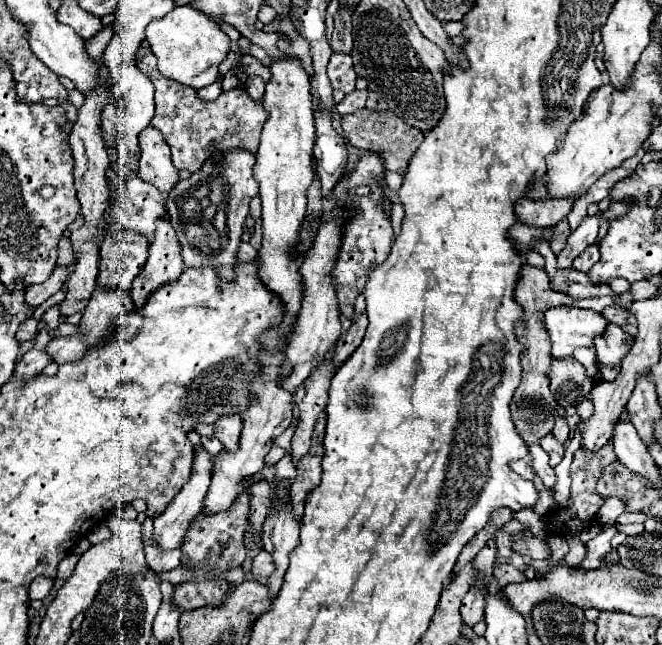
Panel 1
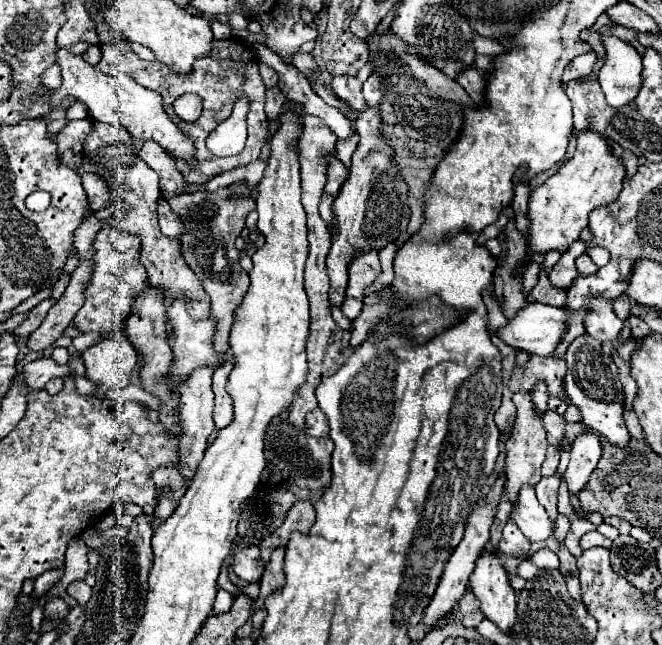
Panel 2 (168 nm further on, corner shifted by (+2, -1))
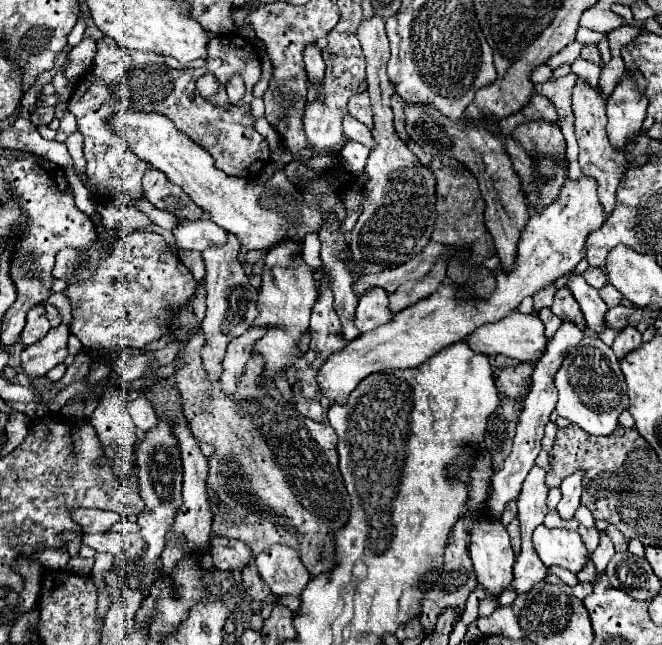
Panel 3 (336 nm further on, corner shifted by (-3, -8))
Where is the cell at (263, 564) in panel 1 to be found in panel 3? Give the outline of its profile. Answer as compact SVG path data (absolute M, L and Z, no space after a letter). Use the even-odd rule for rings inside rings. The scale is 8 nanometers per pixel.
M214 537L210 555L212 555L214 567L220 571L244 569L252 559L252 551L248 551L244 543L240 543L238 539L228 539L228 537Z

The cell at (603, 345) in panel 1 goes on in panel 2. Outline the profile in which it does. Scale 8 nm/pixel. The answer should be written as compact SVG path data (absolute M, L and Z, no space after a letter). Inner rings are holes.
M601 296L589 298L587 316L585 316L585 330L589 336L597 338L599 342L611 342L617 338L623 322L613 312L613 302Z

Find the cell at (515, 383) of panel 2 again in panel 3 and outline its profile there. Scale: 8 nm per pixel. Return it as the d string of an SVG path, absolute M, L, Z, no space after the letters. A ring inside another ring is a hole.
M520 363L516 367L506 367L506 369L494 369L496 373L496 385L498 391L506 393L508 397L512 397L514 401L520 403L520 395L524 395L524 379L528 379L528 375L532 375L534 367L528 363Z

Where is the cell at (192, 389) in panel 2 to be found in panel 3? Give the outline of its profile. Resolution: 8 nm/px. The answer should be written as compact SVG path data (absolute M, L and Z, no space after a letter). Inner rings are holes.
M228 235L224 245L212 245L208 251L202 251L202 259L206 265L206 317L202 321L202 329L206 335L206 347L202 349L202 359L204 359L204 371L208 375L208 381L216 381L222 375L222 359L226 345L242 335L248 325L256 319L256 299L258 291L248 283L248 277L244 273L242 263L238 261L240 253L240 239L236 235Z

